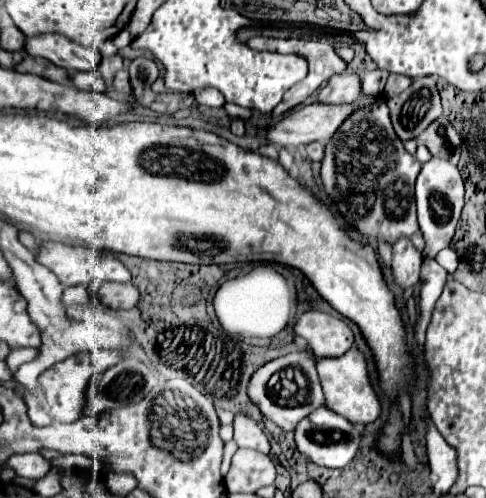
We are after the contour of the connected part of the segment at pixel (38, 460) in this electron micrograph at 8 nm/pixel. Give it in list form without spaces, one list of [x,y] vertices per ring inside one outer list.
[[[16,454],[10,456],[6,462],[18,476],[26,476],[26,478],[40,478],[50,470],[50,462],[40,454]]]

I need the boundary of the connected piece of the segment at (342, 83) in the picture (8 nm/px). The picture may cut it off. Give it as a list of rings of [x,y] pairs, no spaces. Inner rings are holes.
[[[342,72],[328,80],[328,84],[320,90],[318,102],[328,104],[342,104],[342,102],[354,102],[362,94],[362,80],[354,72]]]

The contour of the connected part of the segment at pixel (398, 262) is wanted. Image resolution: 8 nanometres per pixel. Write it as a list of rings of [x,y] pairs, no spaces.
[[[408,238],[398,240],[392,248],[394,248],[392,274],[394,274],[396,286],[400,290],[416,286],[418,284],[418,274],[420,274],[420,264],[424,260],[422,252],[418,252]]]

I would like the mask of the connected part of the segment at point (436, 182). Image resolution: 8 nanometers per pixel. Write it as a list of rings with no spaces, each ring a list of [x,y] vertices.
[[[432,158],[426,162],[418,174],[418,180],[415,183],[415,203],[418,206],[418,224],[426,240],[424,256],[434,258],[442,248],[450,246],[462,206],[464,206],[464,182],[454,164],[448,160]]]

